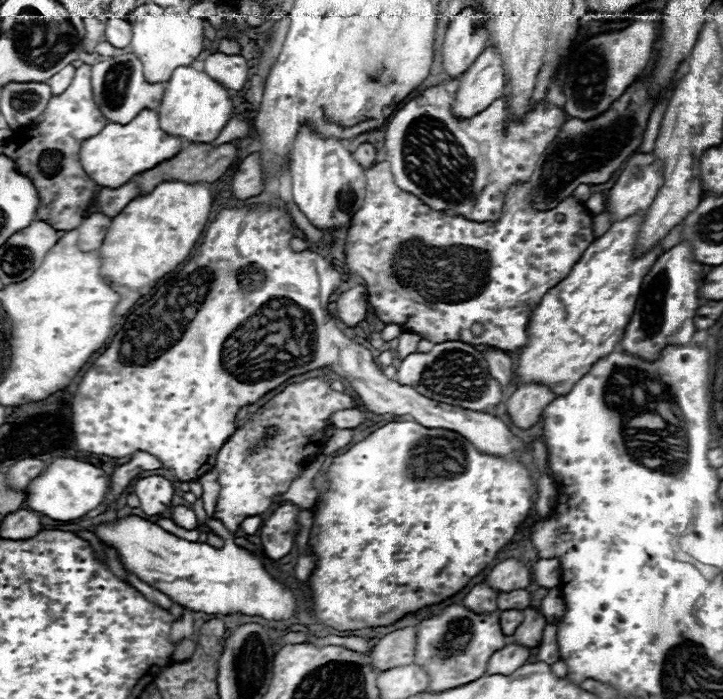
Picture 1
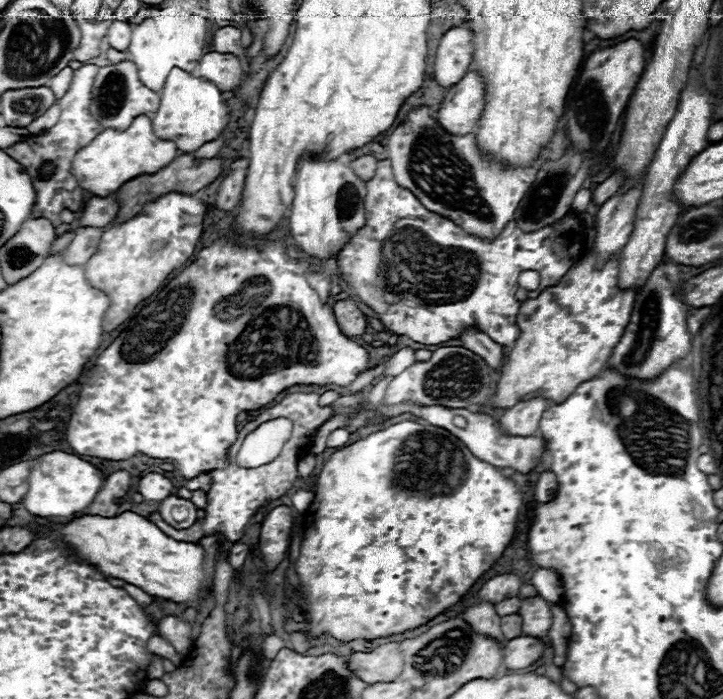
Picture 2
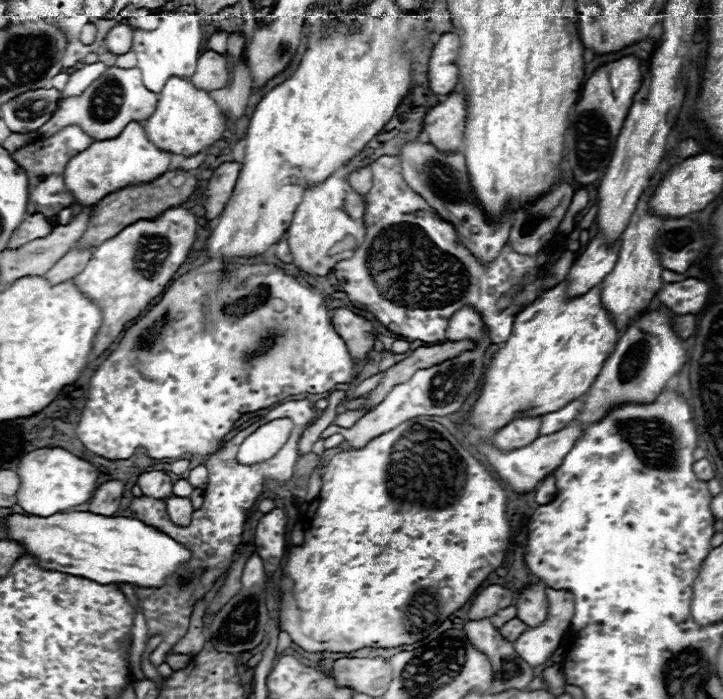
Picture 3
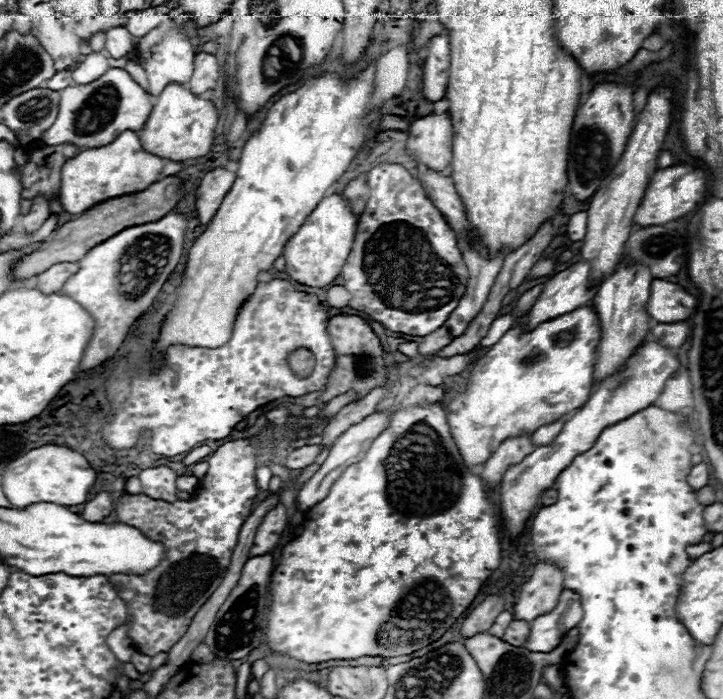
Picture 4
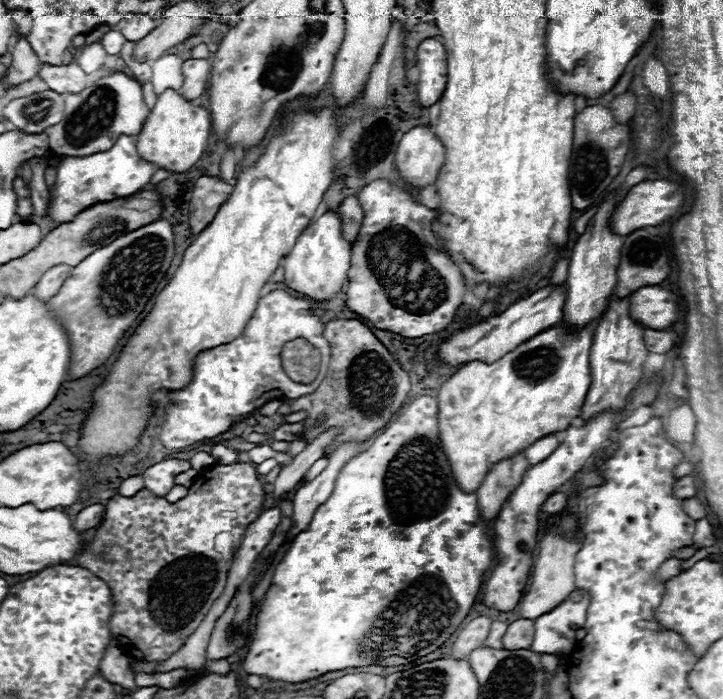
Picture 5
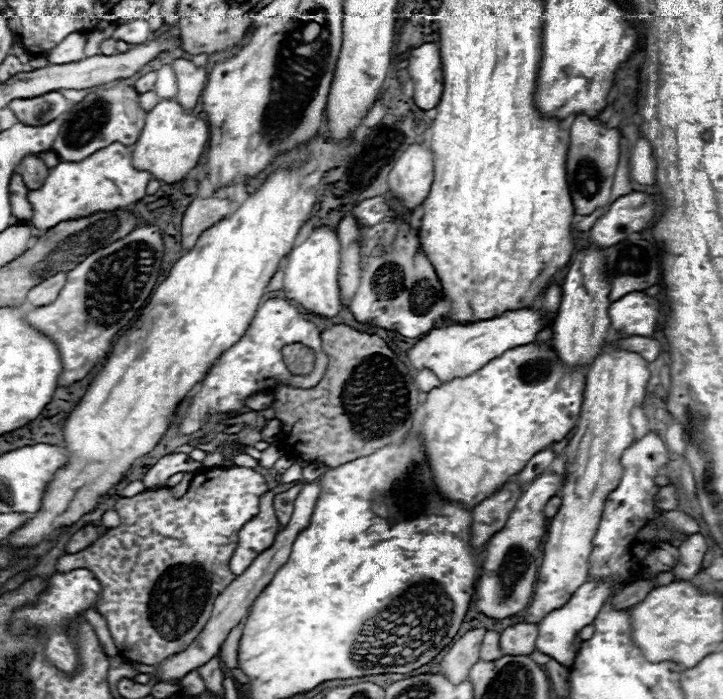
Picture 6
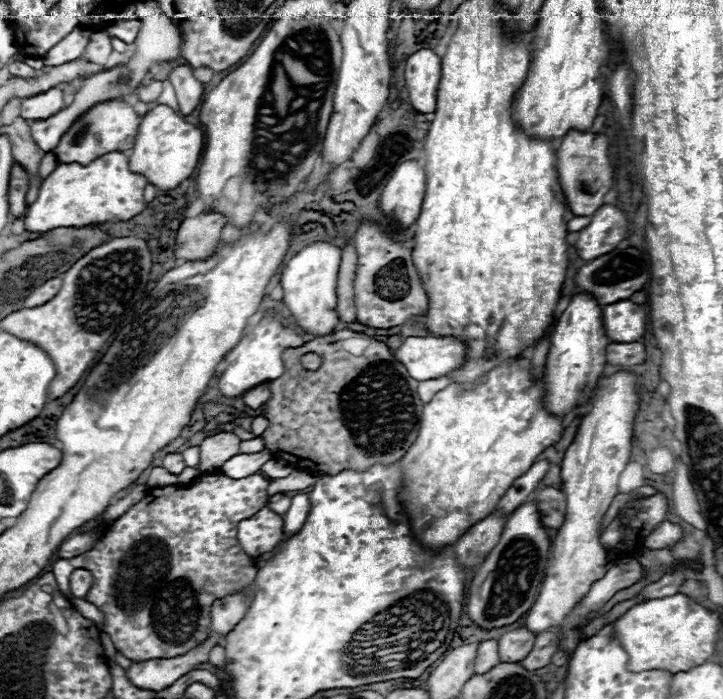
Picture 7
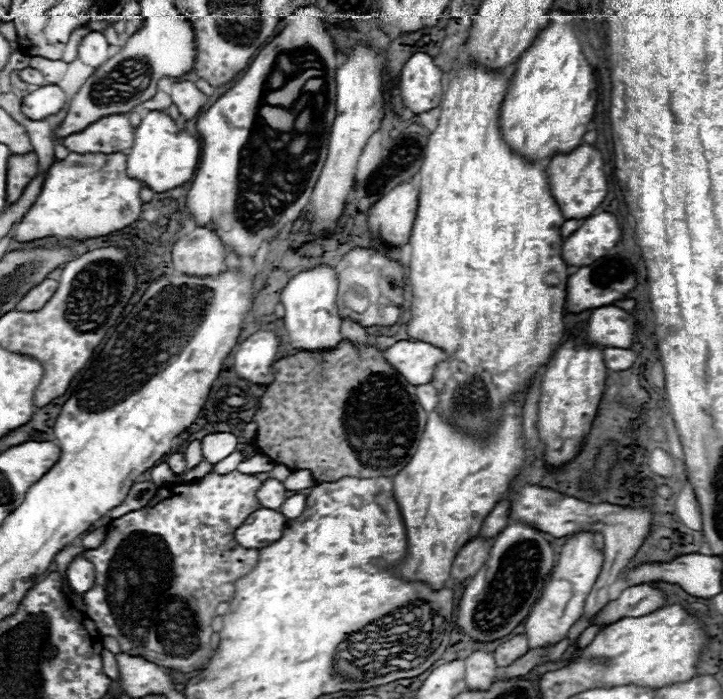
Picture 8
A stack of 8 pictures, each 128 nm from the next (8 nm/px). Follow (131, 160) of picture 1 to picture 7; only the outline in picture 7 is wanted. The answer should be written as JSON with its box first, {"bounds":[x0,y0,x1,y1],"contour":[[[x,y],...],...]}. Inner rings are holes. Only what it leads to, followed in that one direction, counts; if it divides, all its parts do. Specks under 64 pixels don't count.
{"bounds":[24,152,148,232],"contour":[[[108,152],[90,164],[60,162],[54,172],[42,182],[36,202],[28,208],[24,228],[28,232],[48,232],[54,228],[82,228],[106,222],[126,222],[140,214],[144,204],[144,188],[148,180],[128,168],[124,152]]]}

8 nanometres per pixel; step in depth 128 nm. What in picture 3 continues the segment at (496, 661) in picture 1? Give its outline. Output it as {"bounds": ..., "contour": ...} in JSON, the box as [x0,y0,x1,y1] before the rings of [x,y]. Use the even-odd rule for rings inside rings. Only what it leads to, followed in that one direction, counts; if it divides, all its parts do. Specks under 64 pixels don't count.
{"bounds":[514,588,574,666],"contour":[[[546,588],[546,596],[550,602],[548,618],[542,624],[526,630],[514,642],[516,652],[532,666],[544,664],[554,654],[574,616],[574,596],[568,590]]]}

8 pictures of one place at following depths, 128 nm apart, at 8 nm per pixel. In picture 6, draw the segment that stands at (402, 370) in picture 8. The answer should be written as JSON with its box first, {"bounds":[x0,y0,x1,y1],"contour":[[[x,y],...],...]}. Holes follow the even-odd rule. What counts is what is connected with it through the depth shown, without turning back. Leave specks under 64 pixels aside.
{"bounds":[406,308,544,382],"contour":[[[518,308],[492,320],[482,320],[482,322],[474,322],[466,326],[454,324],[446,328],[434,328],[428,334],[424,334],[410,350],[406,350],[406,356],[408,356],[412,370],[428,368],[430,372],[438,376],[438,380],[448,382],[452,378],[476,372],[484,364],[488,364],[494,356],[500,356],[502,352],[510,348],[534,342],[542,326],[544,326],[544,320],[542,320],[540,310]]]}

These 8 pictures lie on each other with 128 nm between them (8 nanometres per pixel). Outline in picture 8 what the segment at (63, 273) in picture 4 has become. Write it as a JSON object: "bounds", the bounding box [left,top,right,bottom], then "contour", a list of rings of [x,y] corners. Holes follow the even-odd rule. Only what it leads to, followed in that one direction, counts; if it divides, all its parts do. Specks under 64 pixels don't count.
{"bounds":[16,278,58,312],"contour":[[[46,278],[44,282],[40,282],[38,286],[34,286],[32,290],[28,290],[22,300],[16,304],[16,310],[20,312],[36,312],[40,310],[56,292],[58,288],[58,282],[52,280],[52,278]]]}

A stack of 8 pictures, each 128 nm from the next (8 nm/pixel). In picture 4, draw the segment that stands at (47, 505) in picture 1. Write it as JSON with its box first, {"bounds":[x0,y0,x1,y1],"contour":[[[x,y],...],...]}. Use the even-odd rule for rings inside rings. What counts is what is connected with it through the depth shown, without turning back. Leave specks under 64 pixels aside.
{"bounds":[2,444,96,508],"contour":[[[44,444],[32,448],[24,456],[12,460],[2,470],[2,490],[8,502],[16,508],[26,508],[38,502],[50,502],[58,506],[82,504],[86,502],[88,490],[92,488],[94,480],[96,472],[88,464],[88,460],[82,454],[70,450],[68,446],[58,446],[58,444]]]}

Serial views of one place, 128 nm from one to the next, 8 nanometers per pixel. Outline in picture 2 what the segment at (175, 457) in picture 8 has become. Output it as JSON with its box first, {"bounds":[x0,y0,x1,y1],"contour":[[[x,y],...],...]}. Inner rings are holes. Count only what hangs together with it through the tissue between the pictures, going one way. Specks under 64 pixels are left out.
{"bounds":[138,474,174,502],"contour":[[[146,474],[140,478],[138,482],[138,492],[144,496],[146,502],[162,502],[166,496],[170,496],[174,490],[174,484],[170,482],[170,478],[162,476],[162,474]]]}

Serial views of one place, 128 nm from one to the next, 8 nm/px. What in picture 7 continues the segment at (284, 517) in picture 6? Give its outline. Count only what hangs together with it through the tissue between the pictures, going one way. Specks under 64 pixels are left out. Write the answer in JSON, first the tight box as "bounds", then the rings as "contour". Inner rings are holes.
{"bounds":[268,492,290,514],"contour":[[[278,492],[278,494],[274,494],[274,496],[270,496],[268,498],[268,508],[270,510],[274,510],[276,514],[284,514],[286,510],[288,510],[288,506],[290,506],[290,496],[286,496],[286,494],[282,494],[282,492]]]}

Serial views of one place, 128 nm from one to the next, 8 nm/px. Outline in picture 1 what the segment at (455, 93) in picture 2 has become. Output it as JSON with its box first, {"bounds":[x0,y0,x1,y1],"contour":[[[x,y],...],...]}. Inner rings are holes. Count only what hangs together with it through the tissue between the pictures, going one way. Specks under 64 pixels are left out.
{"bounds":[452,48,504,118],"contour":[[[486,48],[458,80],[460,86],[452,102],[452,114],[456,118],[472,118],[486,110],[504,94],[502,62],[496,48]]]}

